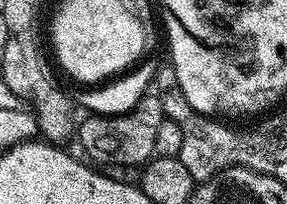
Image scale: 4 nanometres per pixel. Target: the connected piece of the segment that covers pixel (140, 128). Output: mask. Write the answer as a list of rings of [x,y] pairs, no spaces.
[[[146,94],[127,113],[120,116],[84,115],[77,124],[77,141],[83,147],[82,155],[96,165],[133,164],[142,166],[155,156],[153,141],[165,119],[158,95]]]

